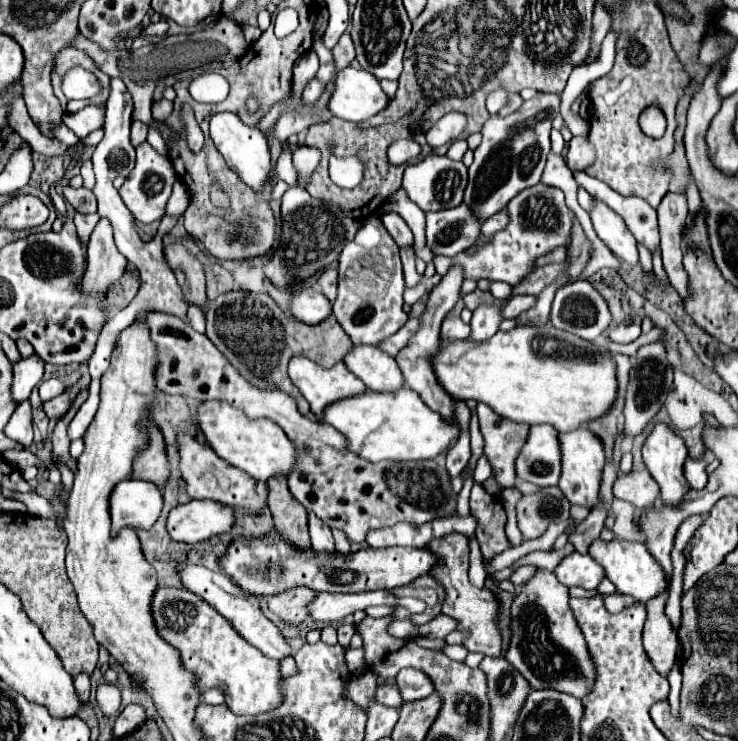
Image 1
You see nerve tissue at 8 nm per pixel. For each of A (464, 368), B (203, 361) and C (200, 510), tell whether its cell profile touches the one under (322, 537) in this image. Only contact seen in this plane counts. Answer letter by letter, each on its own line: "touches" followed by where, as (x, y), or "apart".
A: apart
B: touches (320, 519)
C: apart

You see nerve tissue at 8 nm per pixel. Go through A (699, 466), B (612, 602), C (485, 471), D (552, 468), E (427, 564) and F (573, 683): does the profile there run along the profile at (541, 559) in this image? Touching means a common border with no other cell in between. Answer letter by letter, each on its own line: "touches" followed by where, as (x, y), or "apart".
A: apart
B: apart
C: apart
D: apart
E: apart
F: touches (545, 568)

